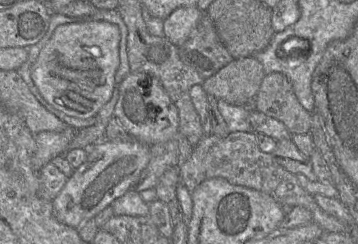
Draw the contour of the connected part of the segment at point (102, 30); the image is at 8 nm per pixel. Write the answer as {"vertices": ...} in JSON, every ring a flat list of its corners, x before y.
{"vertices":[[107,21,60,25,31,66,31,78,44,100,56,110,74,118,94,118,116,87,119,43,119,28]]}

